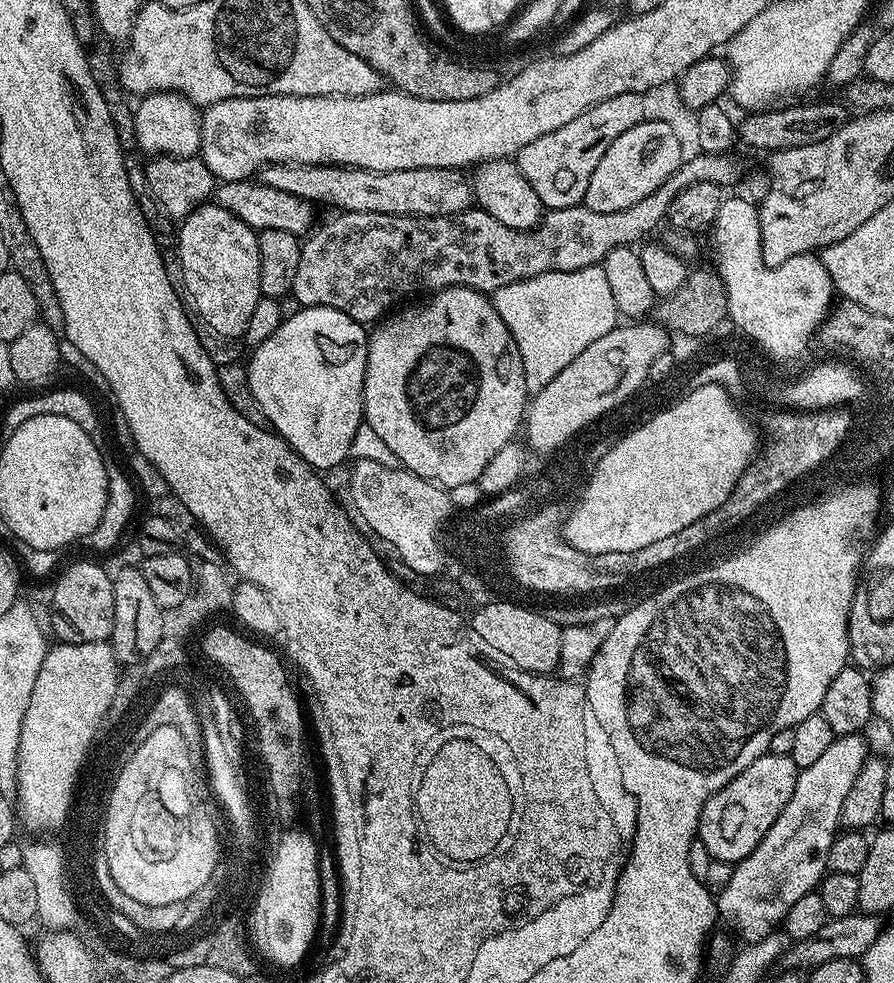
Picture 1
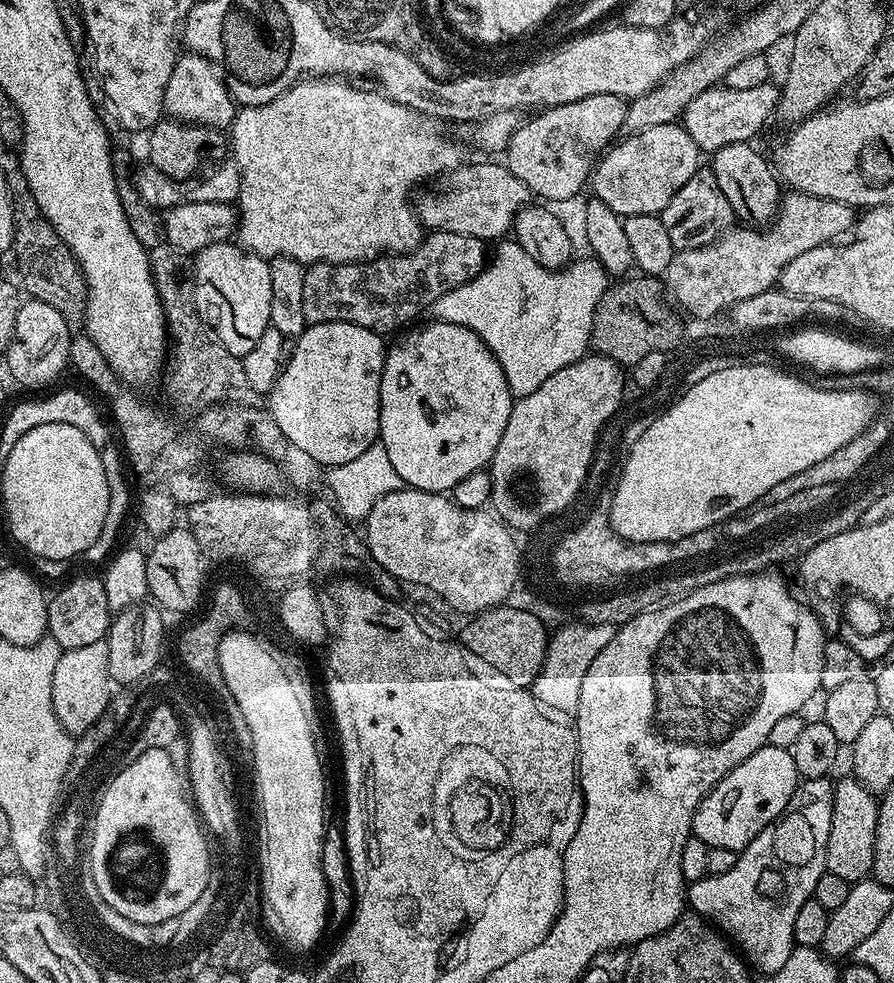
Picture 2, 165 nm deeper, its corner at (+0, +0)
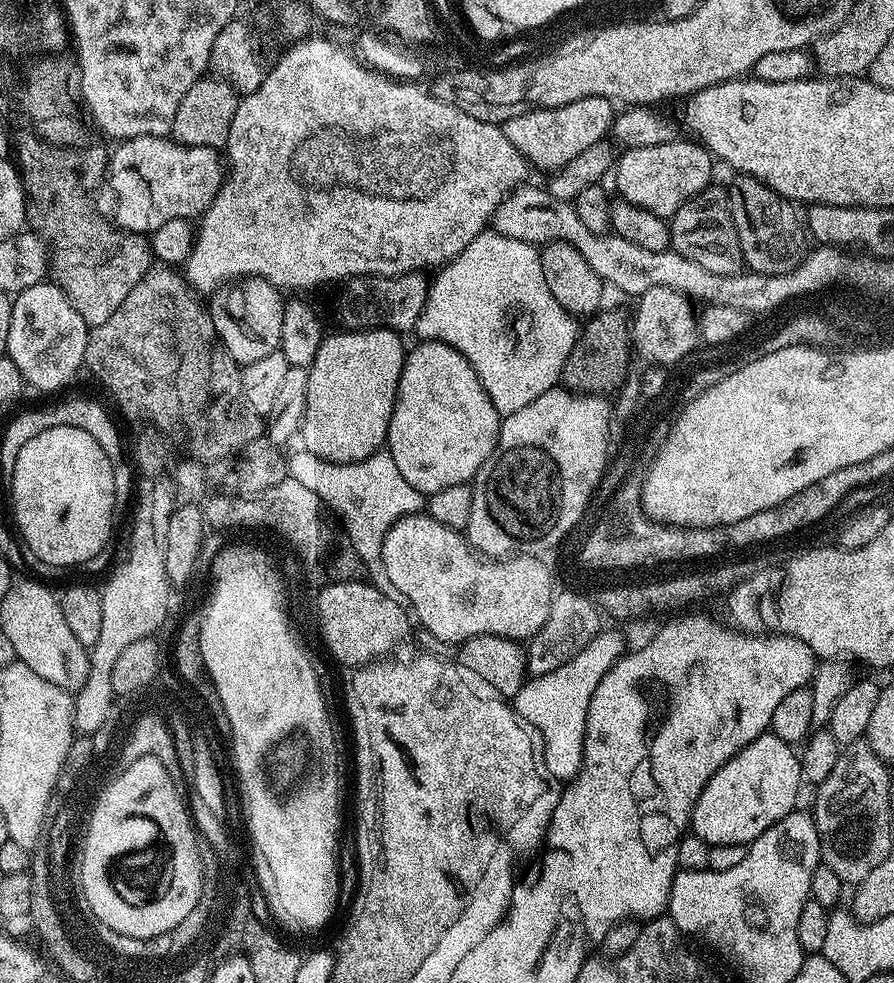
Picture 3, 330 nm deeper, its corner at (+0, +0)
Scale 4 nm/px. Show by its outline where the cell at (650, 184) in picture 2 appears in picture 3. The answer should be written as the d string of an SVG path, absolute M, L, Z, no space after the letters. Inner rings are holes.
M671 138L665 144L621 151L614 164L619 199L642 206L642 210L650 210L650 214L671 218L687 200L709 187L713 183L714 157L703 144L688 140Z

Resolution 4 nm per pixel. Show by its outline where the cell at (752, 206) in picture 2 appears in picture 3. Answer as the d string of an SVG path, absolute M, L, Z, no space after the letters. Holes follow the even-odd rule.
M736 174L731 178L732 185L727 185L726 188L728 209L732 211L740 254L747 271L773 276L786 274L798 267L806 255L806 232L802 227L801 217L800 220L796 217L797 205L752 176Z

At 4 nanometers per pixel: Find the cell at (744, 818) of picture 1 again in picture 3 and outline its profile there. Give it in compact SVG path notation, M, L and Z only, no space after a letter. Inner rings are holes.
M771 734L754 738L706 782L692 811L691 831L710 846L747 846L792 813L797 807L800 784L800 757L793 745Z

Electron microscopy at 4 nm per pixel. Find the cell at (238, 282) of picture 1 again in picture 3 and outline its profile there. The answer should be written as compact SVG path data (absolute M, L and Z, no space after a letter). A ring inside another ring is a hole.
M241 278L221 287L211 297L210 311L224 348L243 366L277 351L282 338L282 314L286 303L281 289L259 278Z

